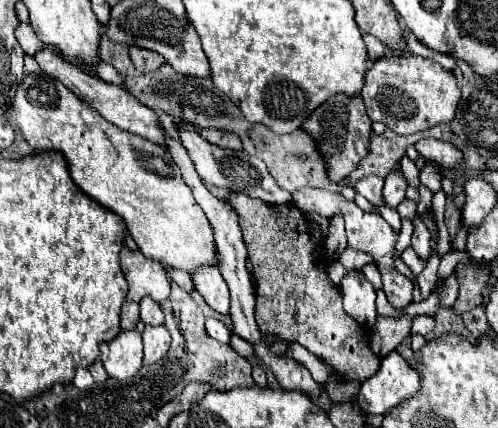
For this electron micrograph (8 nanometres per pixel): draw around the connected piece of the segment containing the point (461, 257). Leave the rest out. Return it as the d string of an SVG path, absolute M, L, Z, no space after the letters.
M450 250L450 252L446 252L446 254L442 256L438 276L440 276L440 278L448 278L448 276L452 274L452 270L454 270L460 262L470 264L470 256L466 254L466 250L462 250L462 252L458 252L458 250Z

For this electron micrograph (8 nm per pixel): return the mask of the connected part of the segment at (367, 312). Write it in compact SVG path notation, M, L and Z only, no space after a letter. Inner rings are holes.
M348 270L340 282L340 294L344 298L344 310L362 326L374 326L376 322L376 292L360 270Z

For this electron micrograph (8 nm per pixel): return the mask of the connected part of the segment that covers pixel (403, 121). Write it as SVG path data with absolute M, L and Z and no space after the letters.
M404 52L374 60L364 78L362 98L370 120L382 122L396 134L416 134L454 118L460 102L460 88L450 70L414 52Z

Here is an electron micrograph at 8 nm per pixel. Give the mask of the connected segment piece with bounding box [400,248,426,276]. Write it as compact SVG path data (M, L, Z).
M406 248L406 250L400 254L400 258L402 258L402 262L404 262L416 276L426 268L426 260L422 260L412 248Z

